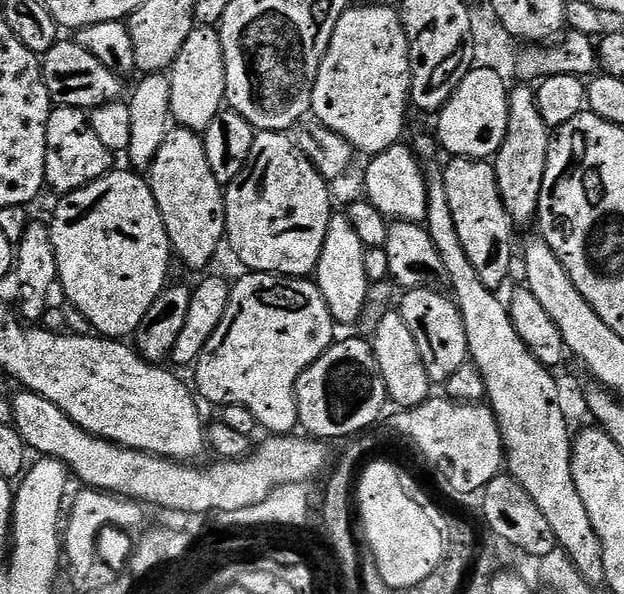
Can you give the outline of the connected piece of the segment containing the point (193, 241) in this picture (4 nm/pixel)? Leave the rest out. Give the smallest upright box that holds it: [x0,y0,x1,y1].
[147,127,227,271]

